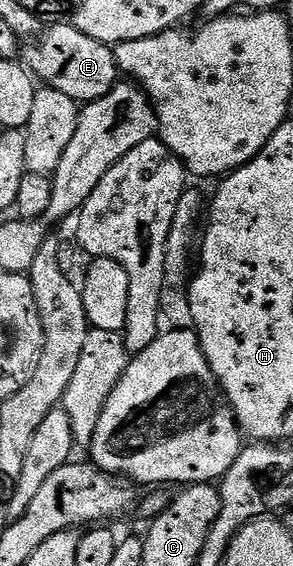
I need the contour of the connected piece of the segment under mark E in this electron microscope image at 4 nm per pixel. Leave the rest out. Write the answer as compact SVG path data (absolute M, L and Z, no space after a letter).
M64 23L53 24L56 25L53 29L45 28L40 37L23 46L23 64L33 78L39 79L47 88L62 91L62 95L70 95L77 103L102 99L102 95L110 92L122 77L113 46L90 39L90 35L82 35L75 24L60 24Z

